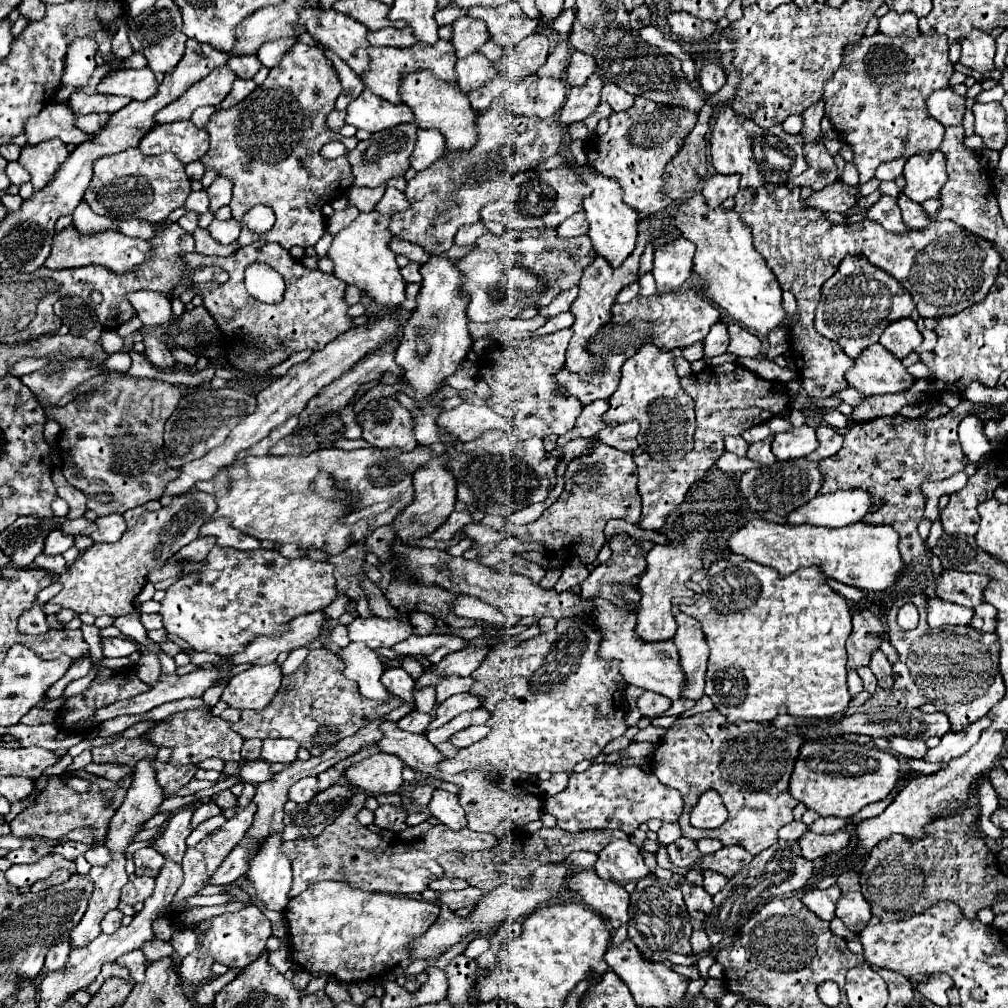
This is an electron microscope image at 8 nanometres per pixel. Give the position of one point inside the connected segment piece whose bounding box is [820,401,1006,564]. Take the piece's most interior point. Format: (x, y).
(890, 457)

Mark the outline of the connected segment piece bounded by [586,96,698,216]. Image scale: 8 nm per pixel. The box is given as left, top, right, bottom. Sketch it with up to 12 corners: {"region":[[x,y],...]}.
{"region":[[638,96],[586,142],[642,216],[672,204],[666,162],[698,114]]}

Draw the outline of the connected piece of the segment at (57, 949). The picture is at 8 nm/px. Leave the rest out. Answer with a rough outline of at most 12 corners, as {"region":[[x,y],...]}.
{"region":[[66,940],[52,946],[46,954],[46,968],[60,970],[70,954]]}

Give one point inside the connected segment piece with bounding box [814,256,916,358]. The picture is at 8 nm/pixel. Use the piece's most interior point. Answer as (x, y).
(854, 310)

